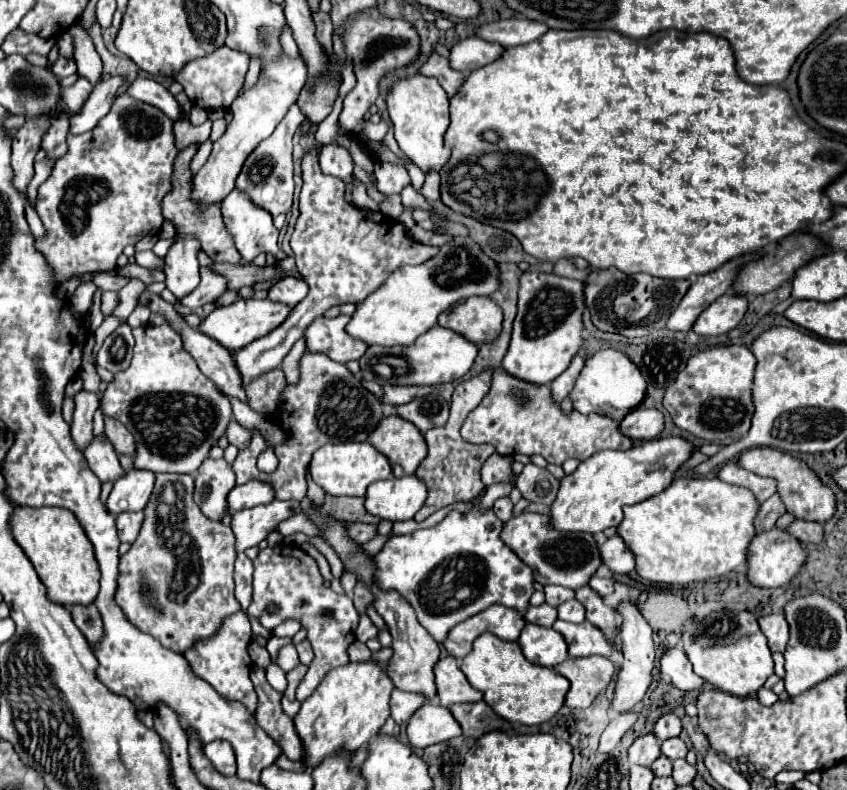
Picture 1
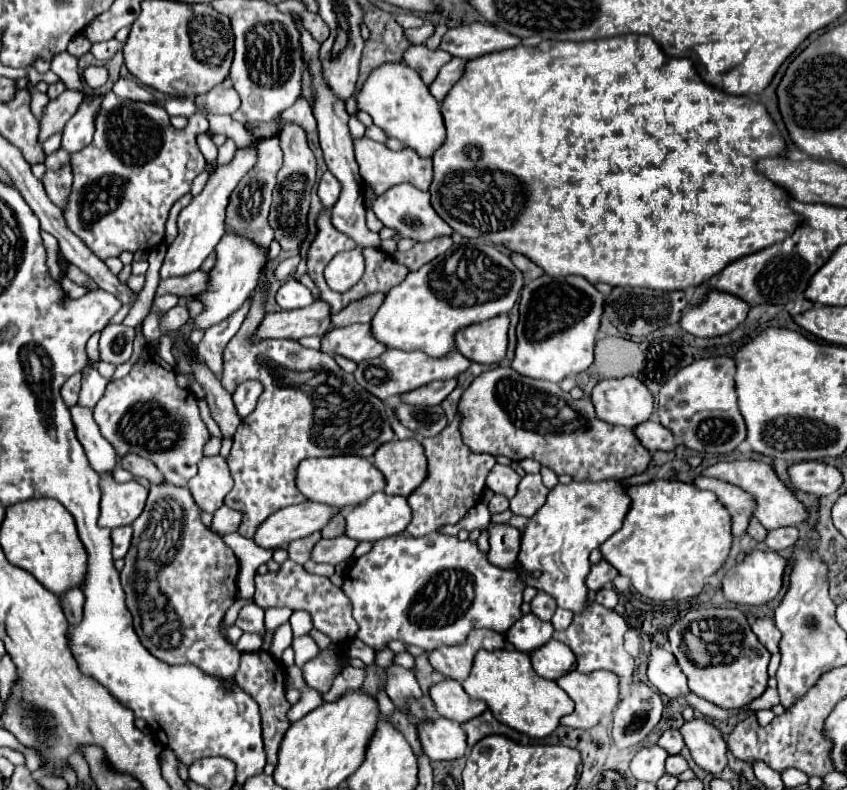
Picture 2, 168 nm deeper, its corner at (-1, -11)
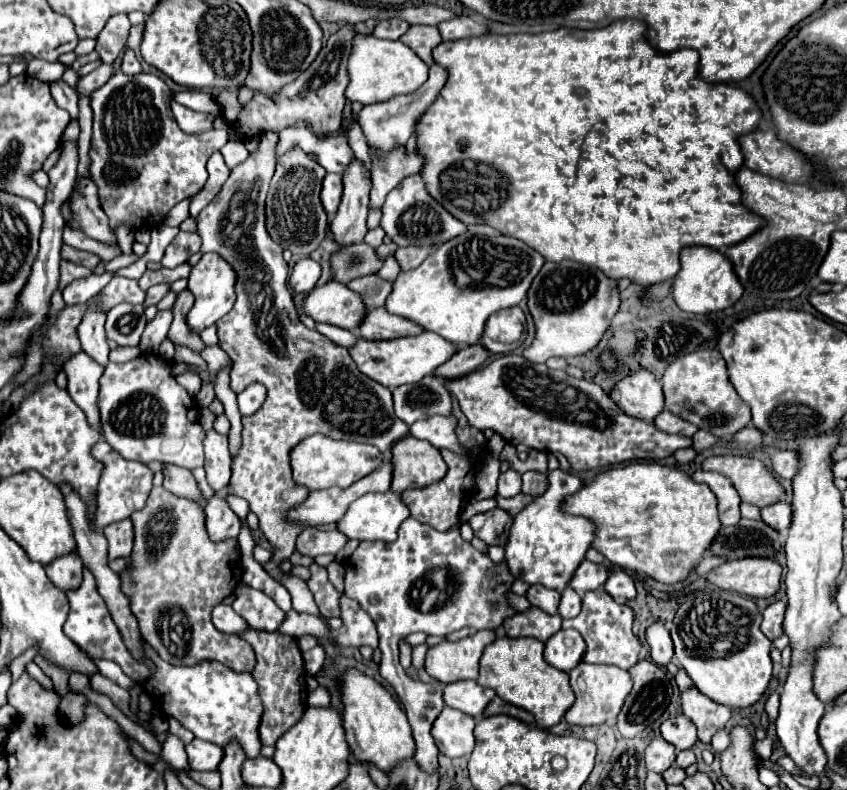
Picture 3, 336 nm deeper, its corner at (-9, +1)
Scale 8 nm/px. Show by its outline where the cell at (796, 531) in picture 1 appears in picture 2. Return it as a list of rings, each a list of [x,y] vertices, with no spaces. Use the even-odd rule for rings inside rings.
[[[787,526],[787,528],[769,530],[765,544],[767,544],[767,548],[769,548],[769,550],[779,552],[779,550],[785,550],[785,548],[795,546],[795,542],[797,542],[797,540],[799,540],[799,530],[797,530],[797,528]]]

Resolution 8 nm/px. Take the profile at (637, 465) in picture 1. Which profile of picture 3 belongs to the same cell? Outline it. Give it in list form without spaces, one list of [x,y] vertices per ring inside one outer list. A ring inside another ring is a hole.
[[[549,470],[547,478],[549,490],[543,496],[537,496],[513,518],[503,550],[507,568],[515,580],[523,580],[527,584],[543,584],[545,588],[563,592],[571,580],[571,572],[575,572],[575,568],[583,562],[585,552],[591,546],[593,524],[581,516],[567,516],[559,510],[559,502],[579,490],[579,486],[583,486],[583,480],[563,470]]]

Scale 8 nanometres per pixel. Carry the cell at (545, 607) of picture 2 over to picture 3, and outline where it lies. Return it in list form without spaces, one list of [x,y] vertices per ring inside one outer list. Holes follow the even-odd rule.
[[[531,584],[525,598],[531,602],[531,606],[535,608],[541,608],[543,612],[547,614],[555,614],[559,606],[559,592],[557,590],[549,590],[549,588],[543,588],[541,584]]]

